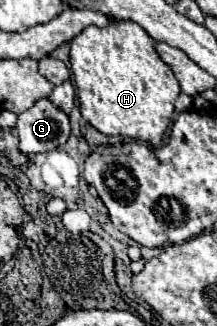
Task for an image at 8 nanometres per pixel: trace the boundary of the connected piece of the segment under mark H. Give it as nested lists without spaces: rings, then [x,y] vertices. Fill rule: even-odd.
[[[116,20],[104,28],[92,24],[70,40],[70,68],[78,88],[80,112],[84,120],[88,120],[96,130],[110,136],[144,140],[152,146],[158,146],[162,142],[162,136],[174,116],[174,100],[180,94],[180,86],[170,66],[158,56],[154,46],[156,44],[148,36],[148,32],[130,20]]]

